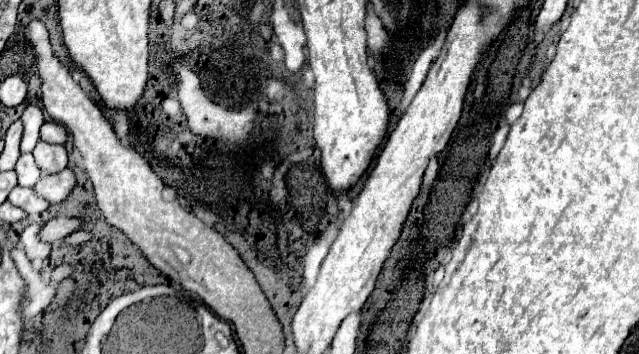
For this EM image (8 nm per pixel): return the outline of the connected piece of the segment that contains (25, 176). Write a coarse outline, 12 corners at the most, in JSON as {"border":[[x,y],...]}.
{"border":[[22,154],[16,162],[20,186],[34,186],[40,168],[32,154]]}

